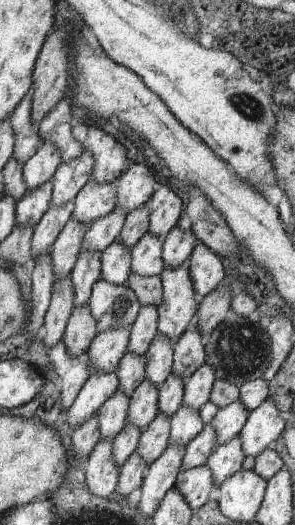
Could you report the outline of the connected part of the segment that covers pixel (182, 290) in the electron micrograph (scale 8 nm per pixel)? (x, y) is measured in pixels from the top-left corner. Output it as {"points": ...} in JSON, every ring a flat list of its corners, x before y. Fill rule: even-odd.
{"points":[[187,262,162,272,163,301,157,307,158,332,173,342,180,338,196,314,196,289]]}

